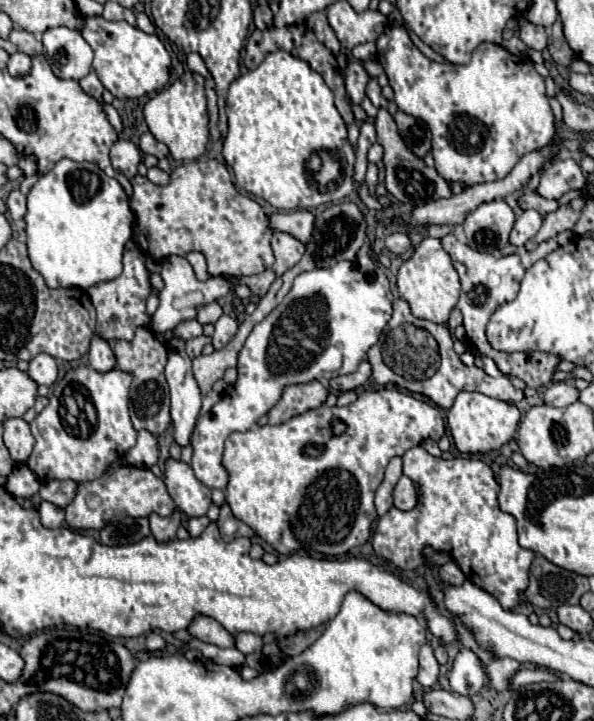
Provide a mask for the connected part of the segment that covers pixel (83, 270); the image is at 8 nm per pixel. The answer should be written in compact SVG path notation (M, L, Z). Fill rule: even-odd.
M62 158L48 174L42 174L38 182L28 192L28 212L26 234L28 234L28 256L32 266L44 276L50 288L90 288L98 282L118 278L122 272L122 254L124 244L132 236L134 214L128 206L128 196L116 178L104 174L98 164L92 162L74 162Z

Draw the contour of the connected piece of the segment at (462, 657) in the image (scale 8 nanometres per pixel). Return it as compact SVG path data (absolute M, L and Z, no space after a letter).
M462 648L454 658L448 678L450 678L450 686L454 692L462 696L474 696L484 686L486 672L482 668L478 654L472 652L470 648Z

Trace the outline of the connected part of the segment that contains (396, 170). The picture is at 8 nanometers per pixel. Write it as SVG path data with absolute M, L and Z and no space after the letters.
M380 108L374 120L376 128L376 140L384 148L384 164L386 164L386 188L388 192L402 204L412 204L412 206L424 206L428 202L434 202L438 198L450 198L450 184L438 176L434 168L428 168L424 160L416 158L410 150L406 150L406 144L402 142L394 118L388 114L386 108Z

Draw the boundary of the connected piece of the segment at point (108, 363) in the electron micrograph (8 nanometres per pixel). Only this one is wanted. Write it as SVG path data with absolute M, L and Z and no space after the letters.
M92 336L90 340L90 350L88 350L88 362L90 366L94 366L96 370L112 370L116 366L116 358L114 352L110 348L110 344L100 338L100 336Z

